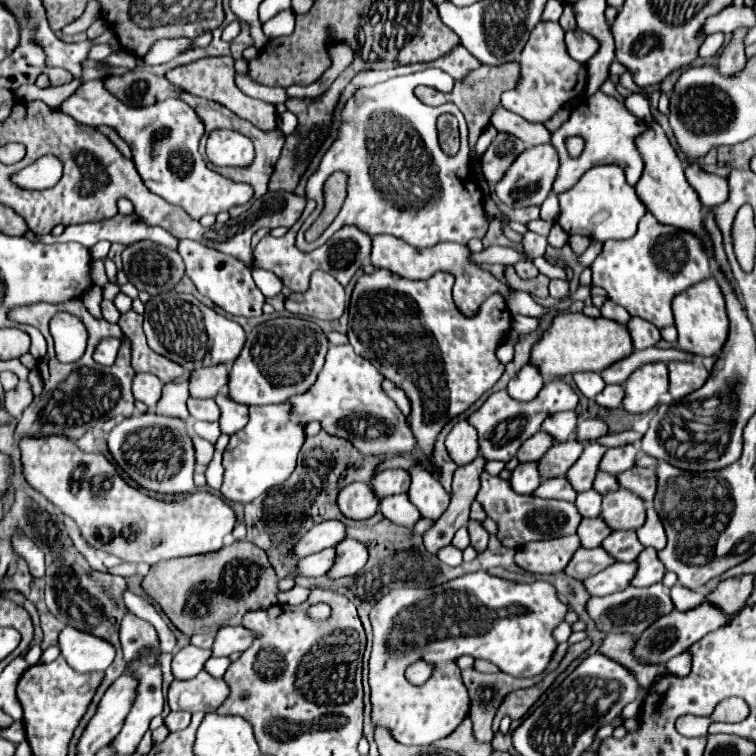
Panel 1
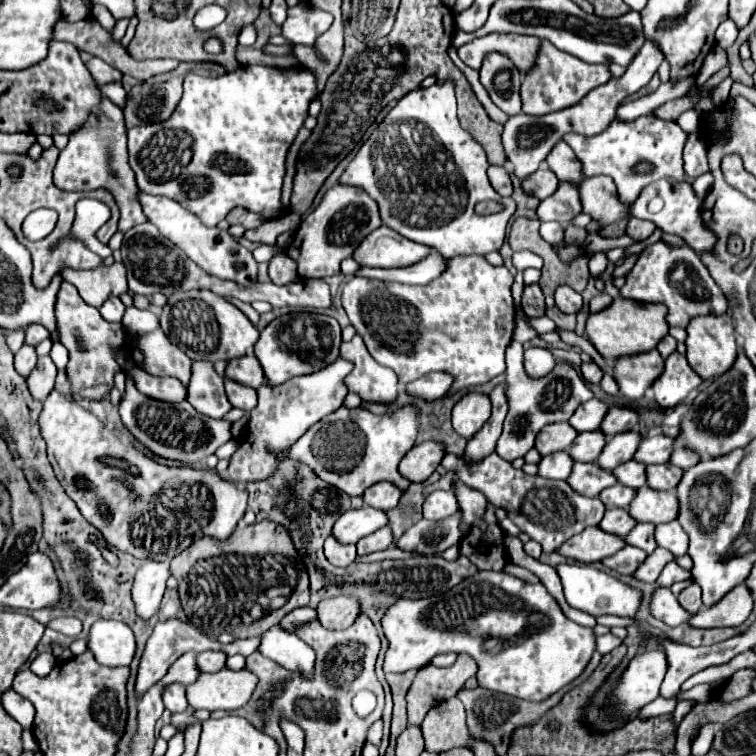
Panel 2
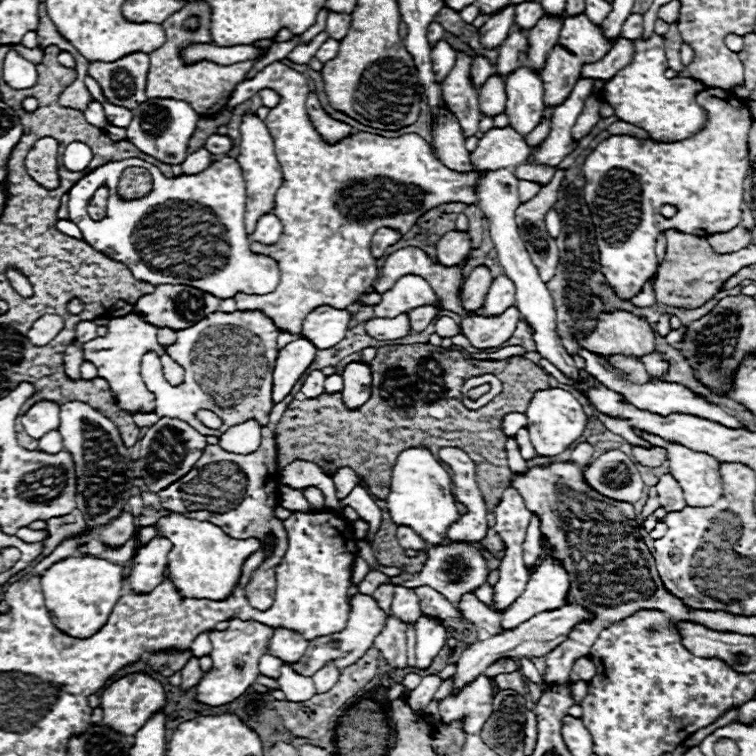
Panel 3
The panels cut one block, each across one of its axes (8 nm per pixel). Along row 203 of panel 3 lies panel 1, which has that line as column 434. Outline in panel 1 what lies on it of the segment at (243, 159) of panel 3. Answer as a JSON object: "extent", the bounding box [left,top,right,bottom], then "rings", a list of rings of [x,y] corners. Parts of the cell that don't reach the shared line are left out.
{"extent":[372,234,514,314],"rings":[[[380,234],[380,236],[372,238],[372,264],[376,268],[386,268],[386,270],[390,270],[402,278],[408,278],[408,280],[426,280],[426,278],[434,276],[436,272],[452,274],[456,278],[454,302],[464,314],[474,314],[478,310],[478,306],[492,294],[500,294],[506,302],[514,294],[514,290],[510,286],[506,286],[504,282],[494,278],[488,270],[482,270],[476,262],[472,262],[470,250],[464,244],[444,242],[444,244],[432,246],[432,248],[418,250],[418,248],[410,246],[408,242],[396,238],[396,236]]]}

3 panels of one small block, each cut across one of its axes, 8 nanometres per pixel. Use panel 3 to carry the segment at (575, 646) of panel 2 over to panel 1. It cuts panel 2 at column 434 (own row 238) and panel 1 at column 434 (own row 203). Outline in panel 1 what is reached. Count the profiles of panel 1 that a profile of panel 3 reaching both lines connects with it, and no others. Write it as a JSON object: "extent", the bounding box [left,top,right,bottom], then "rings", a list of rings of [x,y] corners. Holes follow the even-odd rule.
{"extent":[368,572,568,746],"rings":[[[488,572],[464,574],[452,582],[444,582],[444,586],[434,588],[390,590],[370,612],[370,622],[374,628],[374,646],[368,662],[372,726],[386,728],[396,742],[406,746],[424,746],[446,738],[470,712],[468,690],[462,682],[456,660],[470,654],[474,658],[494,662],[498,668],[514,668],[514,676],[536,676],[546,668],[556,648],[552,630],[564,620],[566,612],[568,606],[558,598],[558,592],[550,582],[536,580],[532,584],[516,584],[490,576]],[[418,660],[434,666],[432,676],[422,686],[410,684],[404,676],[404,670]]]}

